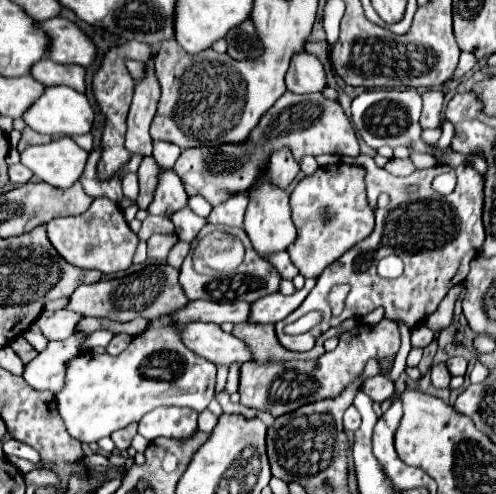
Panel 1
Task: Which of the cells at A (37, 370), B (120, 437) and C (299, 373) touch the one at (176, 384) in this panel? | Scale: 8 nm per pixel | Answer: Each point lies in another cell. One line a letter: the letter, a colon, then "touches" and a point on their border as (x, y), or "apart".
A: touches (65, 371)
B: touches (123, 427)
C: touches (258, 410)

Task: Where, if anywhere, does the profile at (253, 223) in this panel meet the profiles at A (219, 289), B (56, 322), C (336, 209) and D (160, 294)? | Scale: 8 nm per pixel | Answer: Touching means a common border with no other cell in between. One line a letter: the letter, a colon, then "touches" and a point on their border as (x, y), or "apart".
A: touches (252, 246)
B: apart
C: touches (292, 223)
D: apart

